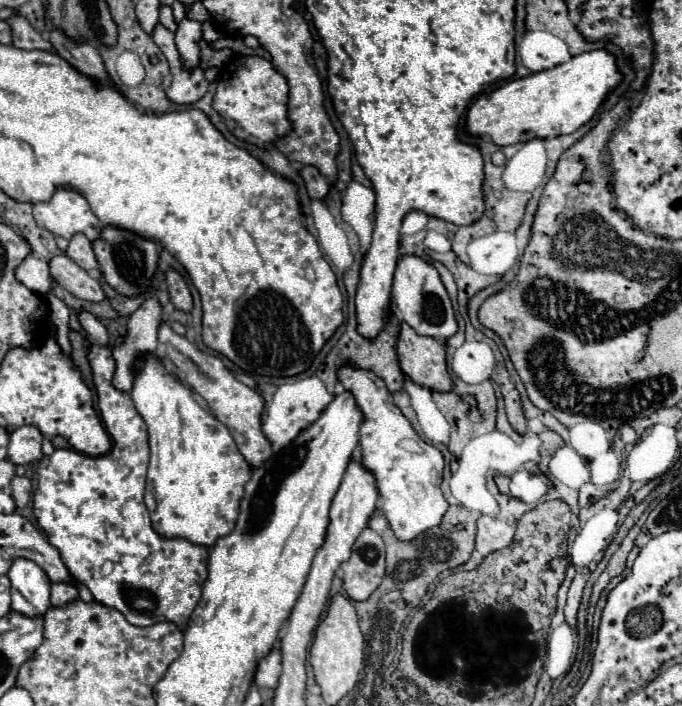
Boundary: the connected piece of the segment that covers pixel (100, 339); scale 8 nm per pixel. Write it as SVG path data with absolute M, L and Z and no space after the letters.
M81 310L79 312L79 324L83 326L83 330L87 332L87 336L91 338L91 340L95 340L97 344L107 344L107 330L105 330L105 326L91 314L91 312L87 312L87 310Z

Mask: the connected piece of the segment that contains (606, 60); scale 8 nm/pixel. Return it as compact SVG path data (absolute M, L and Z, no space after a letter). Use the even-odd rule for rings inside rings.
M585 52L555 68L511 80L493 92L481 94L467 110L465 130L471 136L489 136L495 146L571 134L593 118L605 94L619 82L621 74L617 72L615 58L609 52Z

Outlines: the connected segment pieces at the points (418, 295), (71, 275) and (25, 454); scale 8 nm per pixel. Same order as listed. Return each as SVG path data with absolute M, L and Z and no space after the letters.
M407 254L399 258L395 276L393 276L391 298L397 304L397 308L401 310L403 322L407 322L417 334L435 336L439 340L445 340L457 332L457 320L455 320L455 312L447 296L447 290L441 284L435 266L429 264L427 260L419 256L407 256Z
M55 256L49 260L51 276L59 286L63 286L73 296L87 302L103 302L105 294L101 290L99 280L89 276L79 264L75 264L67 256Z
M21 426L11 432L9 456L13 464L29 464L43 458L41 452L43 434L35 426Z

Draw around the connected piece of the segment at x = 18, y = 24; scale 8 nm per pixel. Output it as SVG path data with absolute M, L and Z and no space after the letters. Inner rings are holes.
M13 14L7 18L7 24L11 24L11 34L13 34L13 46L23 48L23 50L51 50L51 44L43 40L39 32L33 30L29 20L21 14Z

